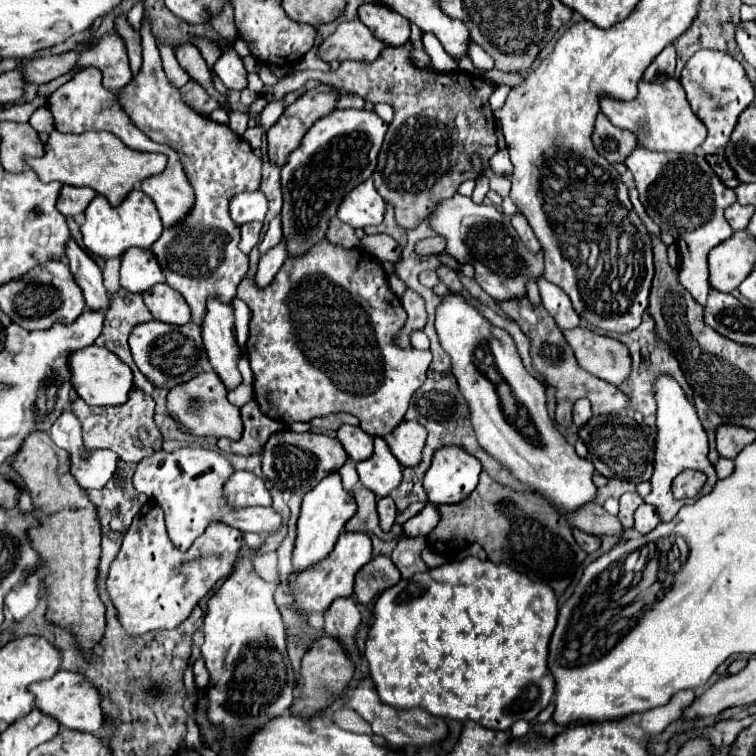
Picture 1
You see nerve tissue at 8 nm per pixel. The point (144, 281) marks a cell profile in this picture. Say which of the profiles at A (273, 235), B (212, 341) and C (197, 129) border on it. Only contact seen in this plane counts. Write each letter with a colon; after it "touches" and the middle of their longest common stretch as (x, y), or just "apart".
A: apart
B: apart
C: touches (159, 264)

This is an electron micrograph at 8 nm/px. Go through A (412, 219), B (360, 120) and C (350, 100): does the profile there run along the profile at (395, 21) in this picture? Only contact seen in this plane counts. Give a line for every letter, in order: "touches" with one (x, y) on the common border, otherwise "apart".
A: touches (398, 45)
B: apart
C: apart

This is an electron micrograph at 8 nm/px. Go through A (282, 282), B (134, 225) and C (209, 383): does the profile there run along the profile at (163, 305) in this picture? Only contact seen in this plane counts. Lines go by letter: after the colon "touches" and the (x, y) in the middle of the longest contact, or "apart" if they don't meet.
A: apart
B: apart
C: apart

